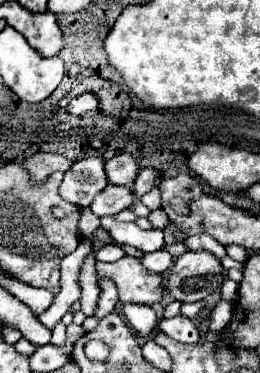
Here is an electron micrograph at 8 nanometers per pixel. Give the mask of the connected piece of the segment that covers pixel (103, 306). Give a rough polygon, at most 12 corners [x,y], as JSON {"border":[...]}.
{"border":[[110,278],[100,280],[94,318],[102,318],[118,304],[118,288]]}

